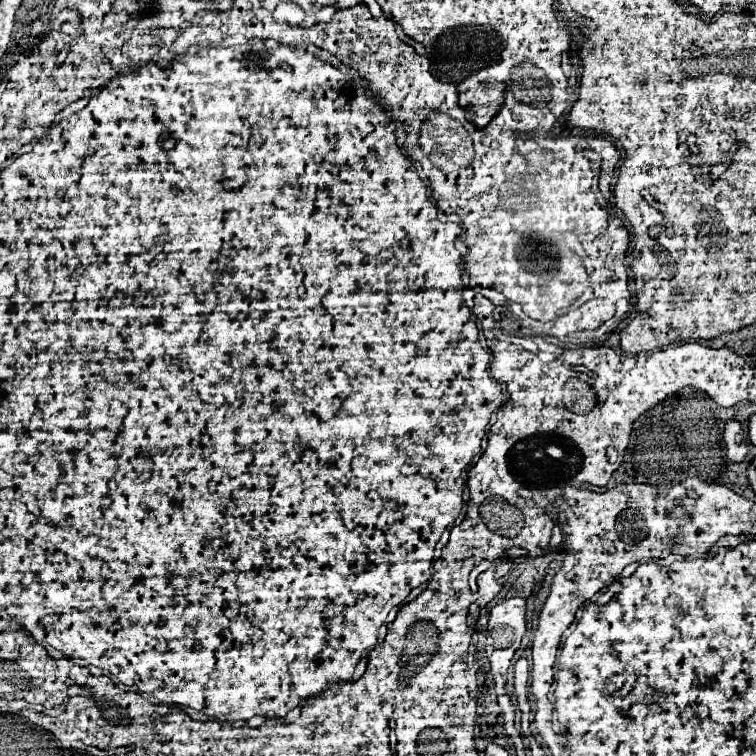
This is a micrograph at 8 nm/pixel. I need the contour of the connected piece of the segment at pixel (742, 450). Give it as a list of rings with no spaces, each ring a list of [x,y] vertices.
[[[726,421],[724,441],[728,449],[728,459],[732,459],[734,463],[744,461],[744,457],[748,455],[748,435],[738,421]]]

